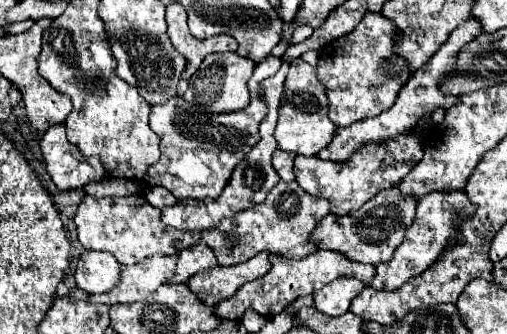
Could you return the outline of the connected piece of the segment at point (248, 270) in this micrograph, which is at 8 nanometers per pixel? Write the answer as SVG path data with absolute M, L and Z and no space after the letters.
M263 252L257 254L255 258L243 262L243 264L235 264L235 266L215 266L209 272L203 274L195 274L187 286L207 304L217 304L221 300L231 298L241 284L251 282L261 278L263 274L267 274L267 270L271 270L271 254Z

